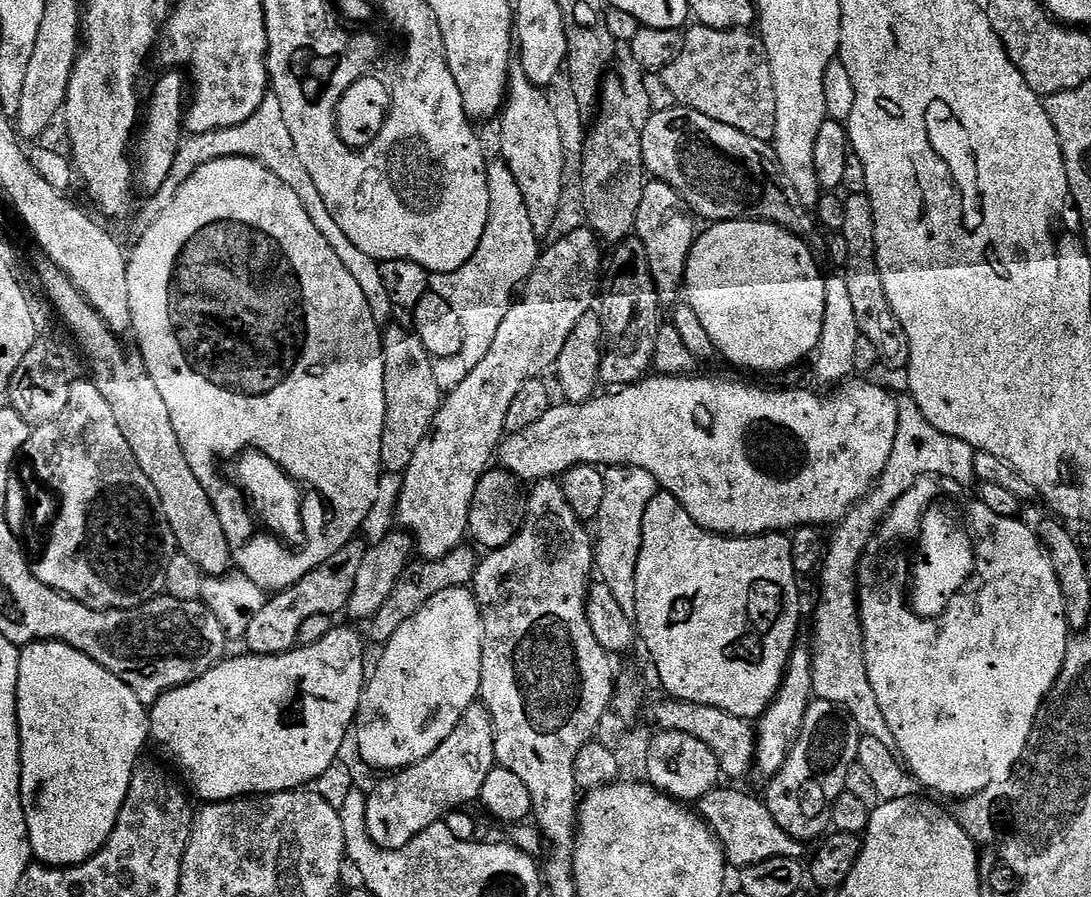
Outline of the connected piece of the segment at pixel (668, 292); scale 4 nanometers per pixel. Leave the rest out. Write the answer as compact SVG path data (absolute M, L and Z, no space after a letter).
M655 178L649 179L644 186L642 194L642 206L638 206L638 218L636 219L635 239L641 240L646 246L646 258L650 262L650 274L656 283L656 292L661 301L675 301L681 295L684 286L684 271L688 265L688 259L692 248L696 245L698 235L697 217L688 204L680 197L678 190L674 190L666 182Z

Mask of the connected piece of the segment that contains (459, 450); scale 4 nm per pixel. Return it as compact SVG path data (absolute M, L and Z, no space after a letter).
M589 227L574 230L561 240L551 241L541 251L540 258L536 261L536 271L523 285L522 295L502 319L486 358L470 371L460 386L443 397L443 403L433 418L428 435L422 438L421 444L414 451L414 458L402 473L401 494L395 513L395 523L411 535L419 555L421 552L424 560L442 558L465 543L468 511L472 505L474 490L481 476L489 471L506 435L506 410L510 410L514 394L518 394L518 390L522 390L526 382L541 379L545 375L543 372L547 368L549 371L555 365L558 354L562 354L562 346L566 346L566 338L570 338L570 330L574 330L578 318L593 311L593 301L591 304L590 301L584 300L584 284L590 283L592 276L598 275L599 272L601 275L600 248L602 249L601 241Z

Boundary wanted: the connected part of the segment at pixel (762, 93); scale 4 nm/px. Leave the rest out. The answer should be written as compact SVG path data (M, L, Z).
M692 26L684 32L682 54L675 62L670 62L662 73L663 82L676 99L677 105L698 110L706 118L726 122L750 138L772 142L775 138L775 92L774 78L771 74L771 63L761 37L755 31L742 28L706 28Z

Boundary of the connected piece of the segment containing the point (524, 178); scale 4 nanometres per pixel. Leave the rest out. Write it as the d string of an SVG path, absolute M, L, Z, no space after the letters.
M514 76L509 79L509 90L506 94L506 103L500 119L500 150L508 168L516 180L516 184L522 194L521 203L530 214L530 220L535 228L537 237L549 237L551 226L556 218L560 198L563 190L564 154L562 137L558 125L558 119L550 107L547 93L531 84L523 76Z

